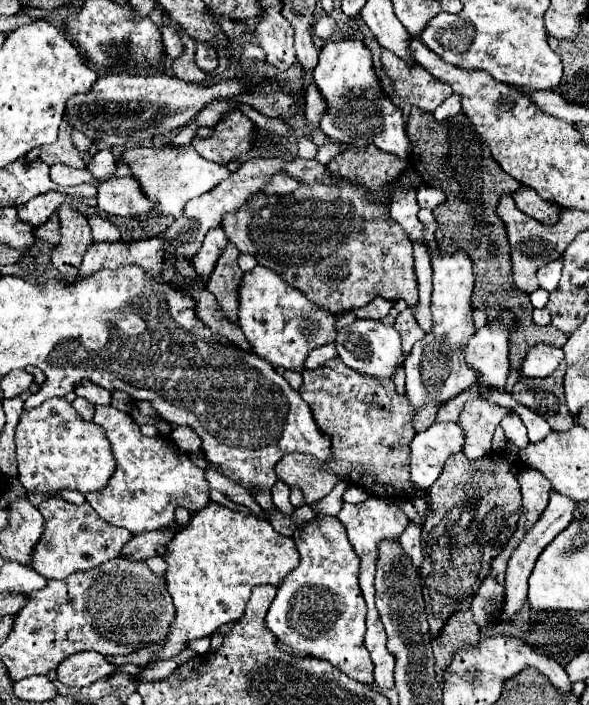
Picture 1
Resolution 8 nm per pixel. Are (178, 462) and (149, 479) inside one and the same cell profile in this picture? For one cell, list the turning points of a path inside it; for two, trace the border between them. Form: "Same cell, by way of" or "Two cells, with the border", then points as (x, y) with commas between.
Same cell, by way of (169, 464)

